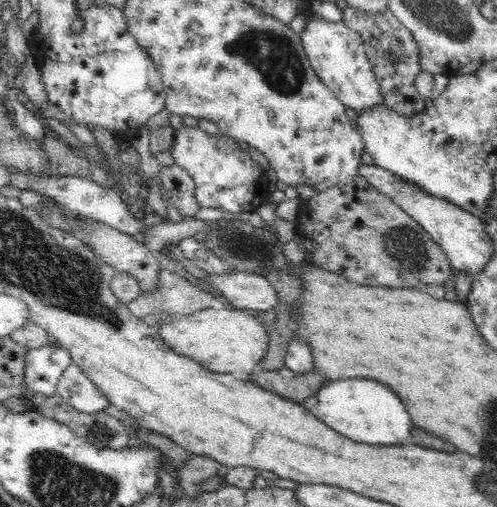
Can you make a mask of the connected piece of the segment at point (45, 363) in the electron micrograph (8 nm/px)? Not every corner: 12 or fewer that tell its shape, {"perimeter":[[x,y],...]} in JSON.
{"perimeter":[[52,342],[31,349],[24,388],[56,394],[59,377],[72,363]]}

